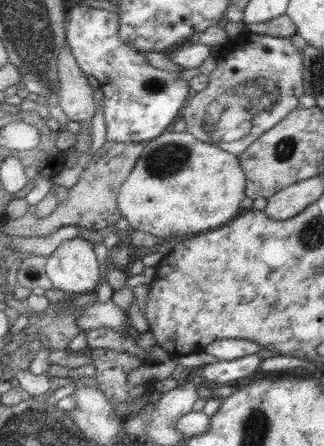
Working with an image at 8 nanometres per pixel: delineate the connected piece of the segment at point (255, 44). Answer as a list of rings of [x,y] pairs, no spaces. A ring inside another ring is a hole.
[[[244,29],[217,52],[215,68],[208,74],[207,87],[193,92],[187,100],[187,106],[181,108],[179,117],[185,122],[184,131],[201,142],[215,144],[225,152],[237,156],[262,132],[269,130],[298,106],[298,100],[304,94],[302,72],[303,51],[291,44],[291,38],[261,36]]]

